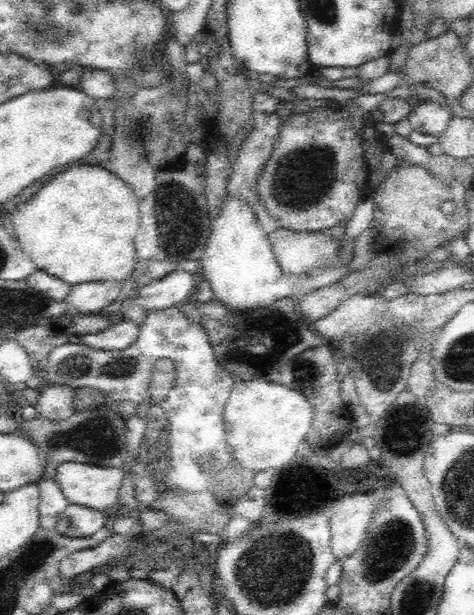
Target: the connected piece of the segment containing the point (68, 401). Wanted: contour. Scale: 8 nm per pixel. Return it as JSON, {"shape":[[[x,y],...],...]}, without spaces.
{"shape":[[[47,383],[39,393],[36,413],[49,421],[61,421],[71,417],[77,410],[74,404],[75,390],[61,384]]]}

